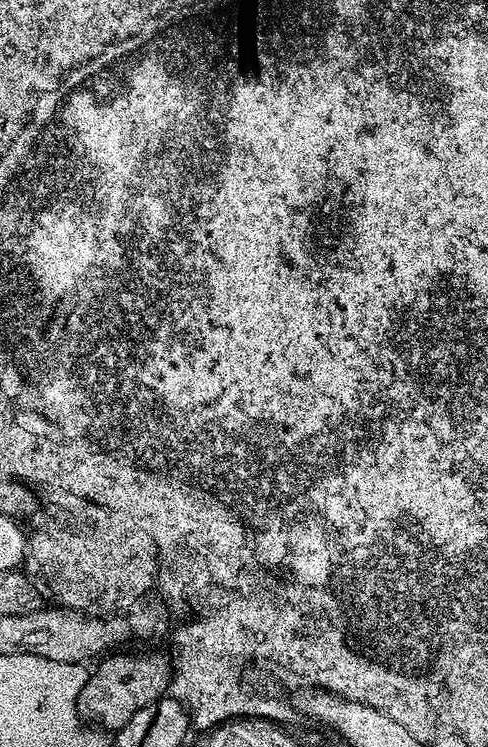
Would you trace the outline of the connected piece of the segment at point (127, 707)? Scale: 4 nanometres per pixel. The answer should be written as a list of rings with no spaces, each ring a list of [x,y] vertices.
[[[140,652],[137,656],[112,655],[116,654],[105,655],[95,665],[97,668],[91,669],[86,686],[82,686],[76,703],[76,713],[80,716],[81,721],[101,730],[119,730],[122,726],[126,726],[126,722],[130,722],[130,718],[134,718],[134,714],[138,714],[138,710],[142,710],[146,705],[160,699],[171,685],[172,664],[169,659],[164,660],[162,655],[156,652]]]

